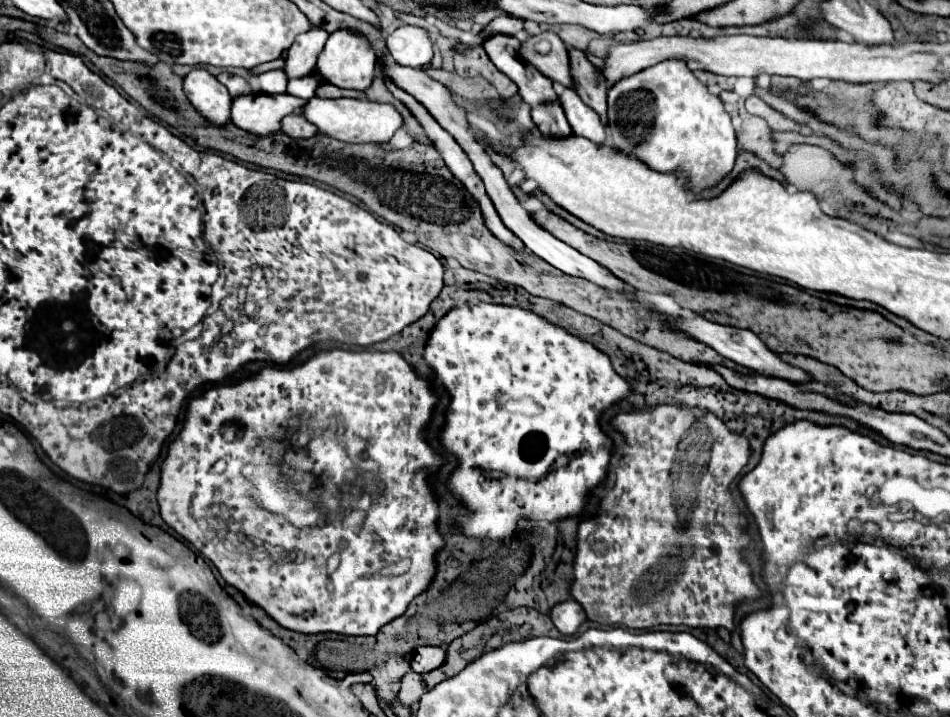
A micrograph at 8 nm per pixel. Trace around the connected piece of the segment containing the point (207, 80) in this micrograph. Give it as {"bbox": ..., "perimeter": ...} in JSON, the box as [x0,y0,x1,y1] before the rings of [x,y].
{"bbox":[184,69,232,127],"perimeter":[[[192,69],[184,79],[184,91],[194,109],[208,119],[208,123],[214,127],[224,127],[230,123],[232,97],[206,69]]]}

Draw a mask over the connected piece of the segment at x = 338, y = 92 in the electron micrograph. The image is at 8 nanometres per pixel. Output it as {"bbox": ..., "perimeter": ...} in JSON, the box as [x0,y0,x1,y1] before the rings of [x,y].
{"bbox":[316,83,364,99],"perimeter":[[[322,83],[316,91],[316,97],[328,97],[328,99],[336,99],[336,97],[364,97],[364,93],[356,93],[356,91],[346,91],[346,89],[336,89],[330,83]]]}

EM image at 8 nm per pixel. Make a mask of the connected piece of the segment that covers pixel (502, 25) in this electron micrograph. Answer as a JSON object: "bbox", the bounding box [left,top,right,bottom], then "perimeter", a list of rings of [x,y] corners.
{"bbox":[482,15,524,37],"perimeter":[[[500,15],[496,17],[484,31],[482,31],[482,37],[490,37],[494,33],[504,33],[504,35],[516,35],[518,31],[524,29],[524,19],[516,19],[512,15]]]}

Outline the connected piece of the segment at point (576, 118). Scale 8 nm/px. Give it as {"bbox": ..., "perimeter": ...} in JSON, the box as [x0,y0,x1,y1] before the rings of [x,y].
{"bbox":[560,87,606,145],"perimeter":[[[566,87],[564,91],[560,91],[560,105],[564,107],[566,119],[574,131],[574,135],[578,137],[586,137],[588,141],[596,143],[596,145],[604,145],[606,143],[606,133],[604,133],[604,125],[598,117],[598,113],[594,109],[590,109],[574,89]]]}

